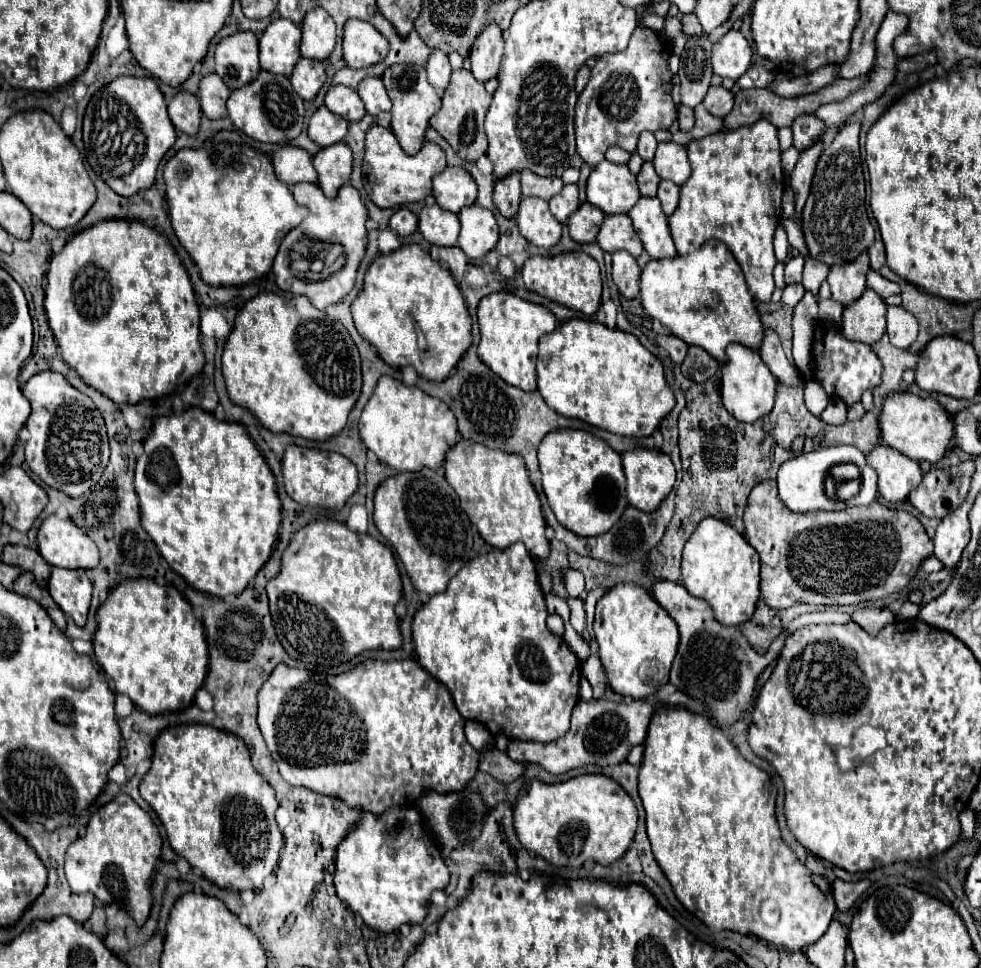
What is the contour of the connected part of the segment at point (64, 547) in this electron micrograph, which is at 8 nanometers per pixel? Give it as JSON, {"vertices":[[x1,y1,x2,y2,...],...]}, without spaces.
{"vertices":[[49,516,37,536,39,554,57,568,91,570,99,564,99,550,91,538,71,520]]}

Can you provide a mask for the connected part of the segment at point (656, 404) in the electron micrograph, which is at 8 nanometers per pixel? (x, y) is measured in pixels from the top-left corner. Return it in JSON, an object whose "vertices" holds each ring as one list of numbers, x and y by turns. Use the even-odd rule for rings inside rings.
{"vertices":[[571,320,545,334,539,346,537,376,537,390,549,408,629,438,651,436,675,406,675,394,665,382,659,358,643,348,633,334,611,330,599,322]]}

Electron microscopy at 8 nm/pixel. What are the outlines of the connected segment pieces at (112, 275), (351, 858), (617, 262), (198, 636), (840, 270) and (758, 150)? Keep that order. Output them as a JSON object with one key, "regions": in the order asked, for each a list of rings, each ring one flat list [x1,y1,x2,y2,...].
{"regions":[[[127,220,99,222,73,236,59,254,51,256,45,310,63,360,85,384,115,404,157,400,203,370,199,306,189,274,169,240,137,220,133,226]],[[365,812,359,824,339,842,335,856,335,890,337,896,357,914,363,922,389,934,399,930,403,924,419,924,427,916,431,894,443,890,449,884,449,868,443,862,437,846,429,840,423,830,413,834,413,846,393,850,385,836,385,820,371,812]],[[625,250,613,254,613,282,625,298,635,298,639,294,639,274,641,268,631,254]],[[149,578,119,582,119,586,109,592,107,600,99,608,97,622,97,634,93,638,95,656,117,692,127,694,133,704,147,714,185,710,193,704,195,692,205,680,209,662,205,630,201,620,193,614,193,606,171,584,163,586]],[[861,254,855,262,845,262,843,266,831,266,827,282,831,286,831,294,841,304,849,304,857,300,865,290,865,274,869,270,869,256]],[[759,120,731,132,691,140,687,150,693,172,681,186,677,210,669,216,677,252,685,256,707,240,723,242,739,262,753,298,769,302,775,290,773,268,777,264,773,234,781,218,781,200,777,198,785,190,777,128]]]}

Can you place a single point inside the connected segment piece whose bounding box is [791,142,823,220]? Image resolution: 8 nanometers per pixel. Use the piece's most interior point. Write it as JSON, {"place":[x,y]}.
{"place":[801,176]}

